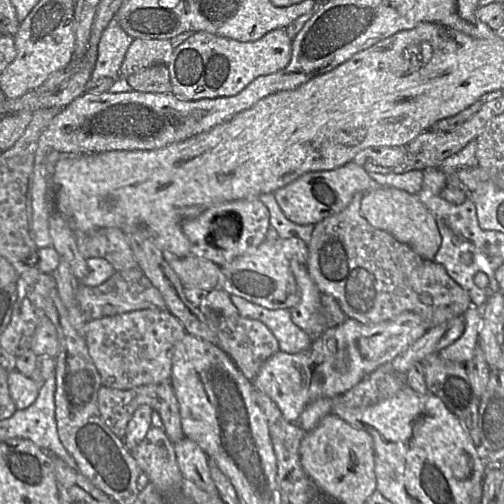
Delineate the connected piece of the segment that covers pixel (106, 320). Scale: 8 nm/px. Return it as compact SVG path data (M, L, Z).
M158 308L89 319L85 323L88 352L100 374L102 385L121 390L169 382L174 345L186 334L175 316Z

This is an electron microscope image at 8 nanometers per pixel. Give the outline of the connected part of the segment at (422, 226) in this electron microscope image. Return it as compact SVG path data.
M380 187L364 195L360 212L373 227L390 233L398 241L410 246L421 257L434 260L441 246L442 236L434 216L416 194L394 187Z

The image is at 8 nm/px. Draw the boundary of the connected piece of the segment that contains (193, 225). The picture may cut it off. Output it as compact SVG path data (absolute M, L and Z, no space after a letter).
M259 198L241 199L214 205L198 216L182 221L181 230L189 241L189 253L220 267L261 244L270 228L270 214Z

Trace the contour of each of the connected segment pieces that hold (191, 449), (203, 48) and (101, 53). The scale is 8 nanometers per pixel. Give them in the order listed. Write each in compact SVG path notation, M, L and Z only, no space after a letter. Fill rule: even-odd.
M187 437L174 443L174 450L183 477L210 494L218 494L206 453Z
M285 28L275 29L258 40L248 42L240 42L205 31L199 31L192 33L187 40L176 46L164 64L169 70L172 85L171 93L178 99L195 101L204 98L213 99L237 95L257 77L273 74L284 69L289 64L291 55L292 38L288 35Z
M116 18L110 21L99 40L97 59L86 92L96 88L99 79L118 78L118 72L133 39L121 28Z

